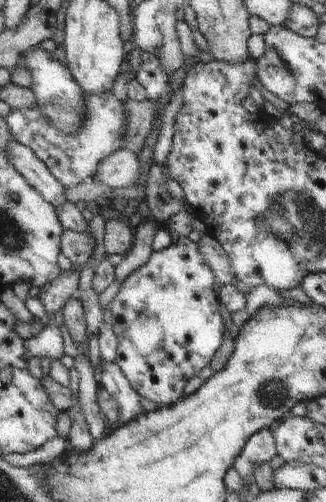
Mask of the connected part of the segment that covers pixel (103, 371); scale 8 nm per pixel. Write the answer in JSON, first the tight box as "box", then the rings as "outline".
{"box":[96,362,143,425],"outline":[[[114,362],[100,363],[96,370],[96,379],[117,404],[117,414],[119,414],[117,425],[127,424],[129,420],[137,418],[143,412],[139,408],[140,396]]]}

